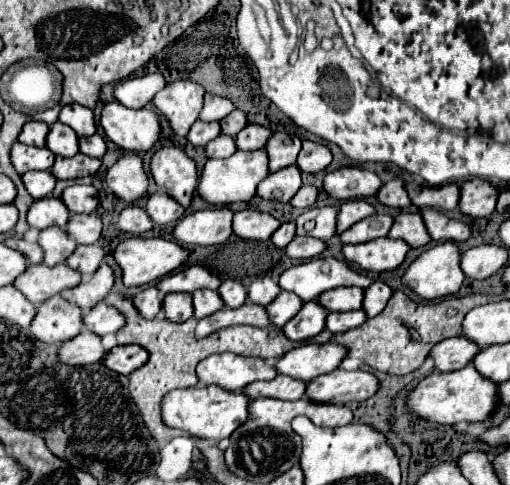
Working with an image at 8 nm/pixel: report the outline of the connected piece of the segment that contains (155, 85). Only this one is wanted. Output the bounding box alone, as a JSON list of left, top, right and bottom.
[114,74,164,108]

